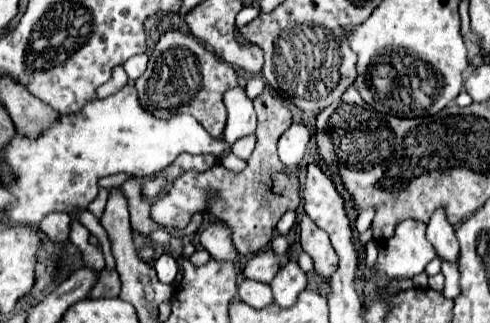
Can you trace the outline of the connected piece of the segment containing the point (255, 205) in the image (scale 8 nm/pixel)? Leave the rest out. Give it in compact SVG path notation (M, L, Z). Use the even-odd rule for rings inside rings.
M265 89L259 97L255 97L253 107L257 111L257 145L247 161L247 167L237 175L225 171L223 165L215 165L205 173L187 171L177 181L173 181L171 191L163 199L151 205L153 221L179 231L187 227L193 213L209 211L217 221L223 221L231 227L233 245L241 255L253 255L269 247L279 217L289 209L297 209L299 205L299 177L297 167L285 169L285 165L281 165L277 157L277 141L291 125L289 109L271 93L271 89ZM237 181L245 185L237 185ZM213 191L217 191L219 199L209 205Z

